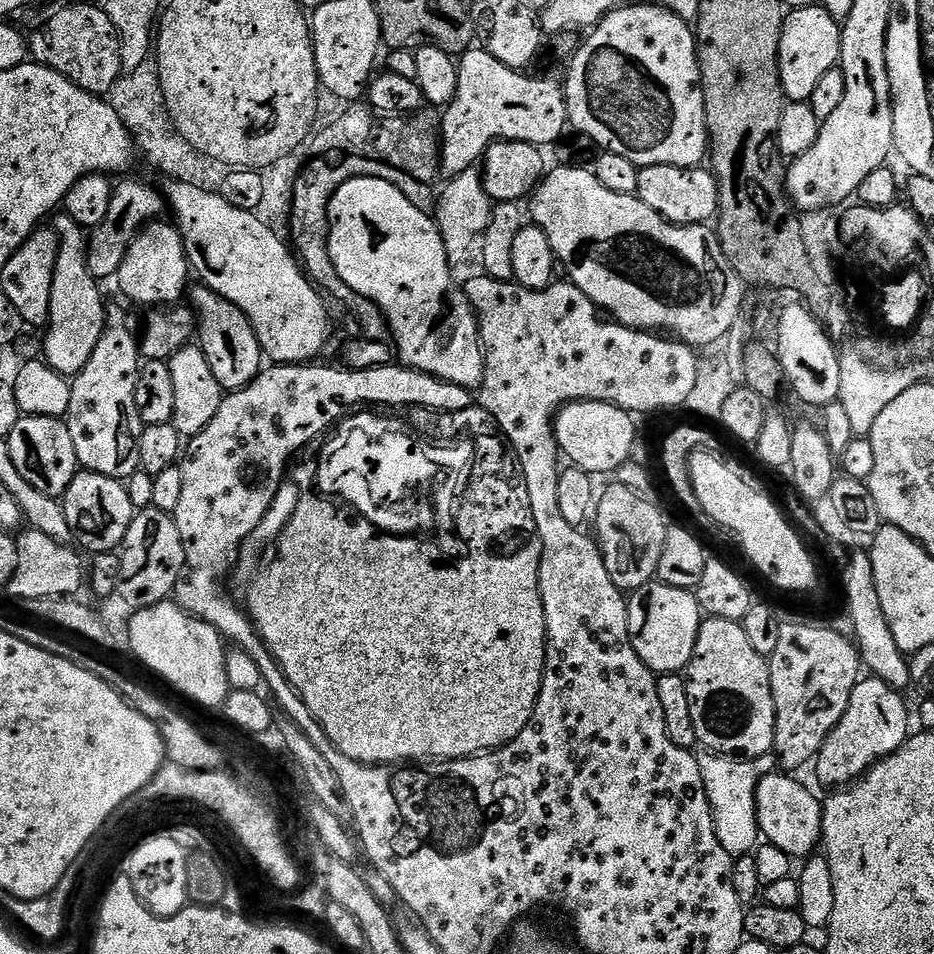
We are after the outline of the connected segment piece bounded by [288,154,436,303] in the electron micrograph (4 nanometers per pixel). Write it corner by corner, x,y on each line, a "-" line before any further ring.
320,154
307,158
294,184
293,198
291,201
290,224
288,234
291,247
301,260
305,273
313,284
326,293
335,303
346,296
349,286
342,282
337,267
329,252
329,204
333,200
338,186
350,180
352,173
355,176
374,177
382,181
388,181
407,197
421,198
420,196
435,195
436,190
424,180
419,180
419,175
412,172
404,176
404,172
396,172
396,168
384,168
384,164
372,164
372,160
356,160
341,162
339,157
330,157
328,160
320,160

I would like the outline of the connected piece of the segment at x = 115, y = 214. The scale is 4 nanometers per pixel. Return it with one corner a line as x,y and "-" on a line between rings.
124,180
115,185
110,210
106,218
97,228
91,229
88,236
88,269
97,282
105,282
119,273
122,266
122,258
126,258
126,250
134,242
134,238
140,233
145,224
155,221
166,212
166,200
160,196
144,180

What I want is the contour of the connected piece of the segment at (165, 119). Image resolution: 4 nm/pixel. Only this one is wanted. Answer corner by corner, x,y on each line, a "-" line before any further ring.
149,62
139,66
135,72
117,80
114,92
115,96
117,95
114,96
116,113
120,115
122,122
131,132
133,141
139,147
140,144
144,147
144,152
152,163
158,164
164,171
169,172
169,177
175,180
182,180
190,186
198,186
198,190
219,193
230,171
229,166
226,162
218,162
218,158
210,158
194,150
194,146
190,146
190,142
186,142
186,138
180,136
176,125
172,122
172,117
168,115
167,106
164,105
164,94
160,91
160,74
156,70
155,63

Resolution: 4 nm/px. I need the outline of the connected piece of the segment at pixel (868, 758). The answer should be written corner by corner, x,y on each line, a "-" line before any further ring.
861,678
850,694
846,714
830,730
822,750
816,755
814,769
824,784
848,786
866,775
880,760
894,754
908,740
908,704
897,689
875,678

